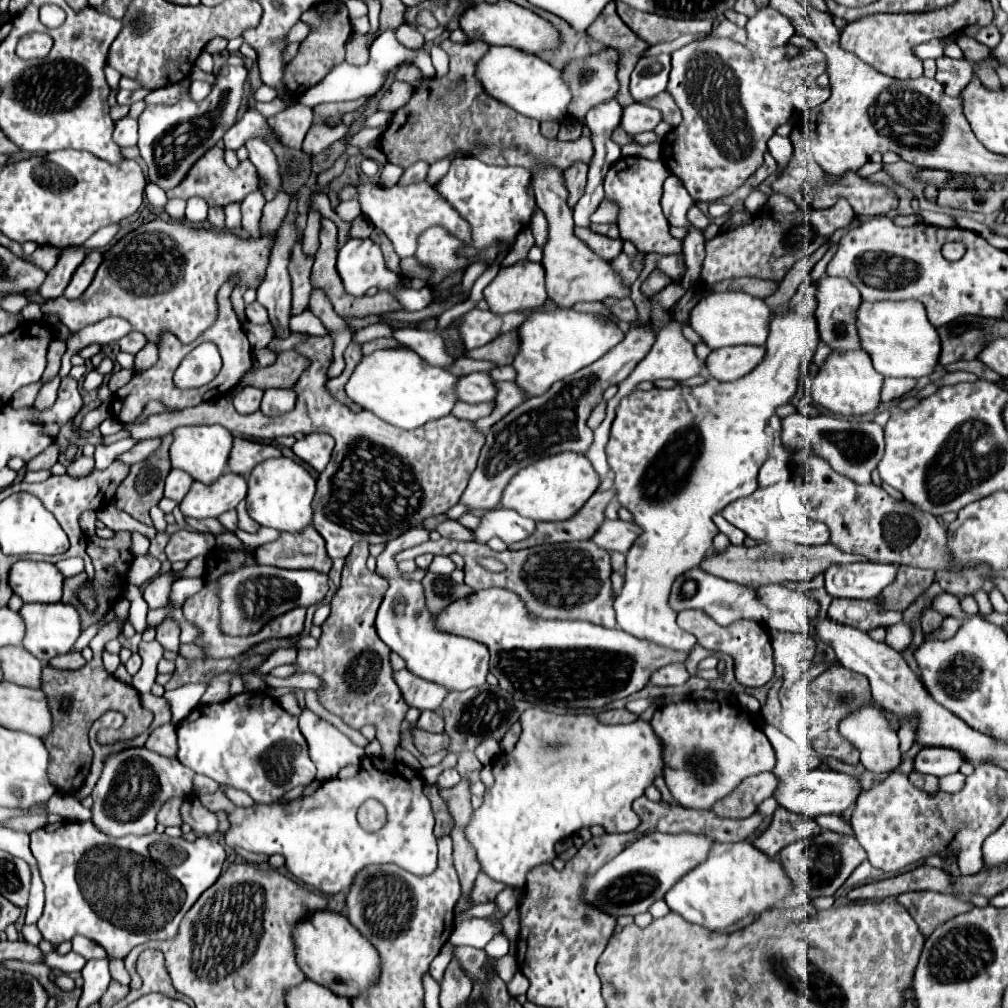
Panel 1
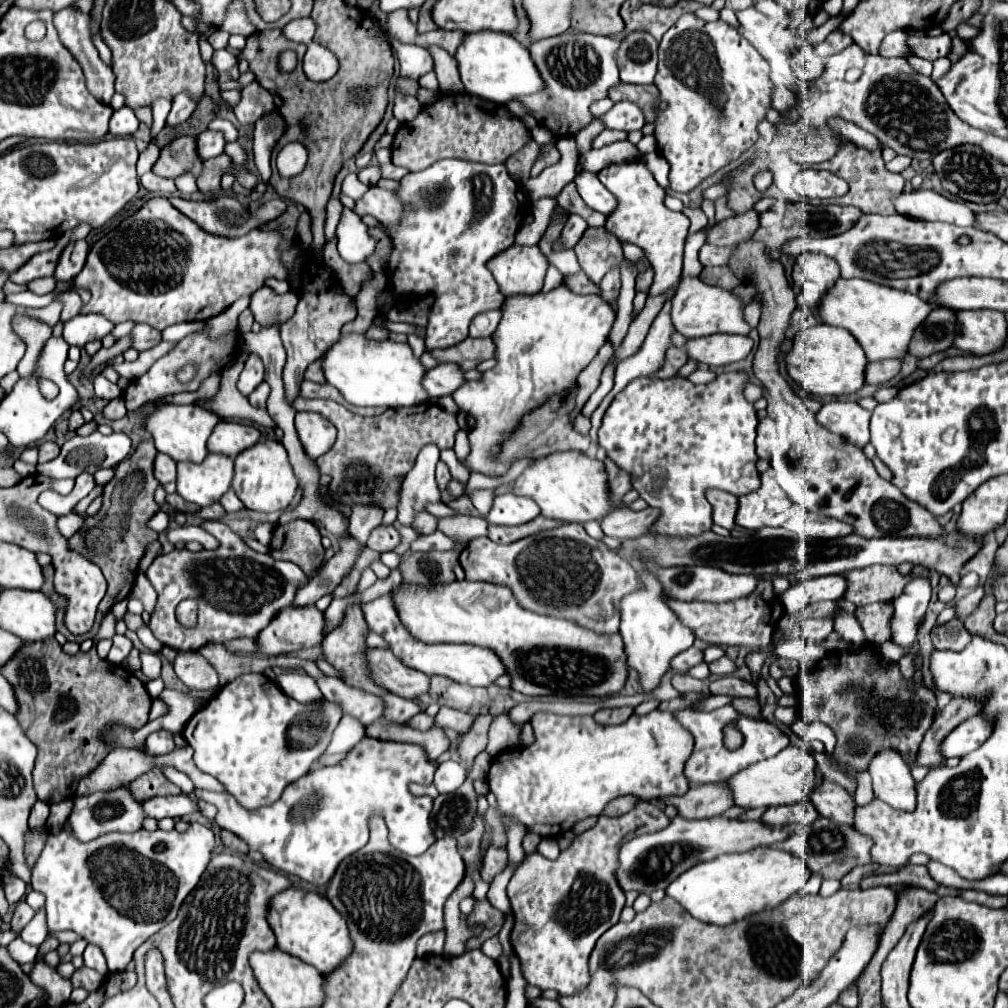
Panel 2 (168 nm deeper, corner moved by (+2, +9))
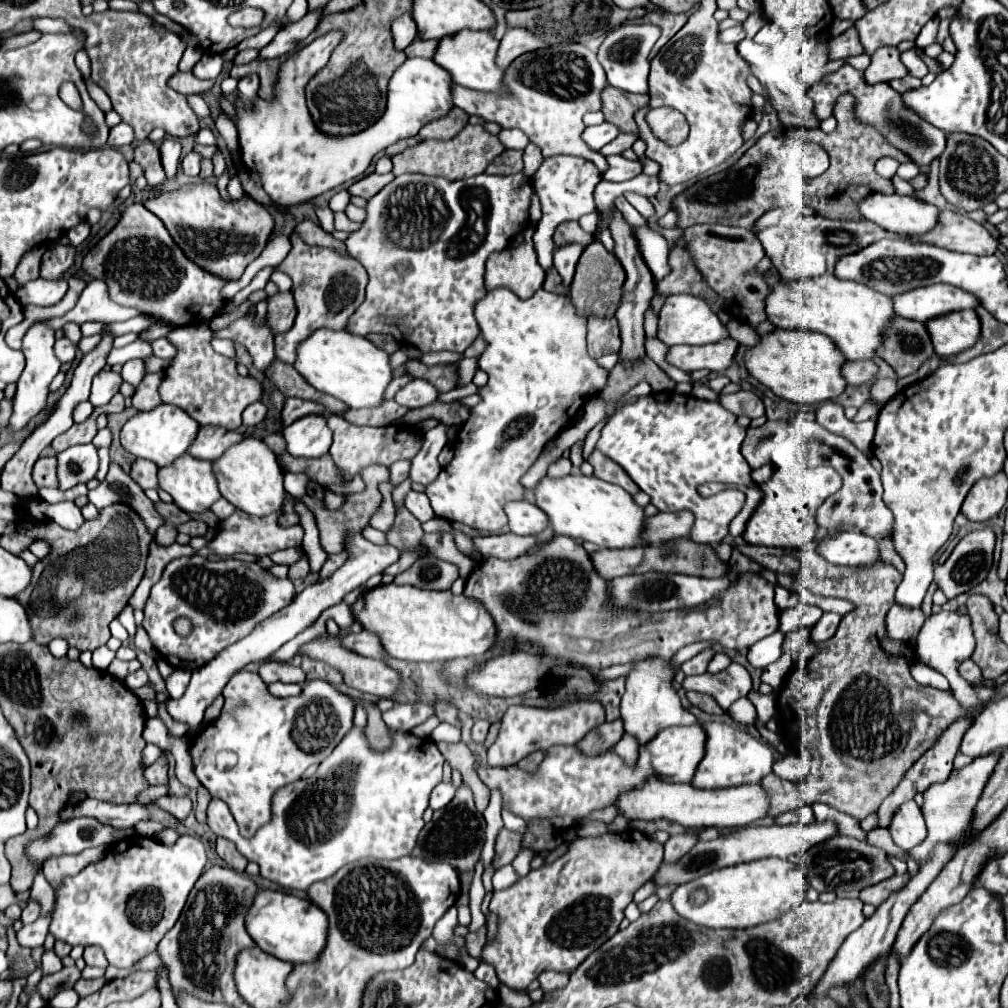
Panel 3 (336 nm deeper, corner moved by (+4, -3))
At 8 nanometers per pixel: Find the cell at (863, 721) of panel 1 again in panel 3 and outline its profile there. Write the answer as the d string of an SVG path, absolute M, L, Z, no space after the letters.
M914 800L906 802L890 822L890 834L894 838L894 844L902 850L912 850L912 846L920 846L926 838L926 824L922 818L920 808L916 806Z

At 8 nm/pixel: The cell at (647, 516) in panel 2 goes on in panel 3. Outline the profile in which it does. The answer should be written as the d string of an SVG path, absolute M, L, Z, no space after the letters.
M690 510L680 512L658 512L656 516L646 520L644 526L644 538L648 544L668 542L672 538L688 536L692 530L694 514Z

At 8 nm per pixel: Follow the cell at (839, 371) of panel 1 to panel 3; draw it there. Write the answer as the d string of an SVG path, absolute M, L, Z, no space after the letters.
M774 330L770 334L762 334L756 346L750 346L744 354L744 366L752 378L770 388L776 396L792 402L814 404L826 402L844 392L846 380L840 374L840 366L844 364L842 352L832 346L824 334L816 334L810 330Z

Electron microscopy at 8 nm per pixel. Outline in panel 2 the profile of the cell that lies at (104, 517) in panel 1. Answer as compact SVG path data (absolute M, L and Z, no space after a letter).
M158 510L150 520L148 520L148 526L154 530L154 532L164 532L166 528L168 528L168 514L166 512L162 512L162 510Z

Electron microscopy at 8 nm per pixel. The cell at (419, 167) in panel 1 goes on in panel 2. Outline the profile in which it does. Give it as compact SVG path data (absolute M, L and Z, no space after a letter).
M382 164L380 168L382 168L382 176L384 176L384 178L400 180L400 178L404 178L404 176L408 174L406 168L398 168L398 166L394 166L394 164Z

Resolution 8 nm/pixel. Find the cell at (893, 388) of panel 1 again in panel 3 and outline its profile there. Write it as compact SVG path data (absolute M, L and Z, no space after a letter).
M864 360L864 362L844 362L844 368L842 368L842 374L844 374L844 380L852 386L856 384L868 384L874 376L876 376L878 368L872 360Z

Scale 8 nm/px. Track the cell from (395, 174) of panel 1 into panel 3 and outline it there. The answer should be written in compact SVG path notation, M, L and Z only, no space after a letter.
M340 190L338 194L334 194L332 196L332 200L330 200L330 208L332 208L332 212L343 212L346 209L346 204L350 202L350 194L348 194L348 190Z

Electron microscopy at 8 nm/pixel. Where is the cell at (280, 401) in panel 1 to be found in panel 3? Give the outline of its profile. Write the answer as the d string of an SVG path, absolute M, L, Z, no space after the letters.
M254 402L254 404L250 404L250 406L244 410L244 414L242 414L244 426L256 426L256 424L260 424L260 422L266 418L266 414L268 414L268 406L266 406L264 402Z

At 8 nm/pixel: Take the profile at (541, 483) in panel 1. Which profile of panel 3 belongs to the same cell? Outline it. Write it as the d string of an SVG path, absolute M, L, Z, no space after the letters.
M570 474L564 478L542 478L534 488L536 506L540 506L554 528L556 534L588 540L600 548L632 548L646 544L642 538L646 514L628 492L616 484L608 484L596 476Z

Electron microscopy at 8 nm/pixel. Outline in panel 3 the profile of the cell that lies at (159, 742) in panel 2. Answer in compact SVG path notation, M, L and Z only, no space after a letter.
M160 758L158 762L154 762L152 766L148 766L144 770L144 778L150 786L158 786L158 784L168 784L168 762L164 758Z

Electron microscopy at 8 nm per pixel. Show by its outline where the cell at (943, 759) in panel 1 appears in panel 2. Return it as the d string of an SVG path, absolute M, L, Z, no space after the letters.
M972 716L970 720L964 720L958 728L954 728L940 746L940 752L944 760L948 758L962 758L968 752L976 750L986 738L990 736L990 722L978 716Z

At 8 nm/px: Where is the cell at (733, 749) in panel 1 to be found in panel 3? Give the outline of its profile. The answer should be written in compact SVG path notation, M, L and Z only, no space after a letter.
M704 724L708 742L706 742L706 756L700 762L692 786L696 788L728 788L728 786L742 786L744 782L760 782L766 774L772 772L774 756L766 742L752 738L750 734L742 732L730 724Z

